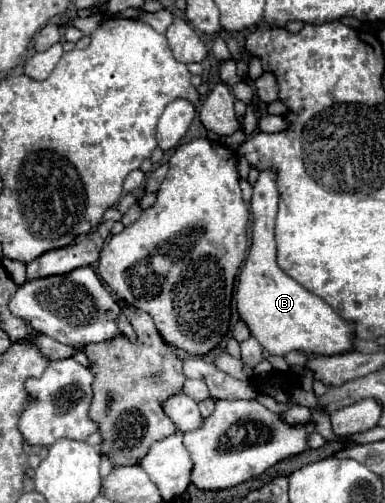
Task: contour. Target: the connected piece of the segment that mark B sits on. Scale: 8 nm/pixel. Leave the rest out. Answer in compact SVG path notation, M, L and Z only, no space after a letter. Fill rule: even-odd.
M264 170L254 184L250 202L252 212L252 246L242 266L236 290L236 306L242 320L248 324L252 336L270 354L284 356L292 350L316 356L334 356L354 350L356 322L344 320L332 306L322 298L302 288L296 280L284 274L276 264L276 242L274 242L274 220L278 214L278 190L274 174Z

